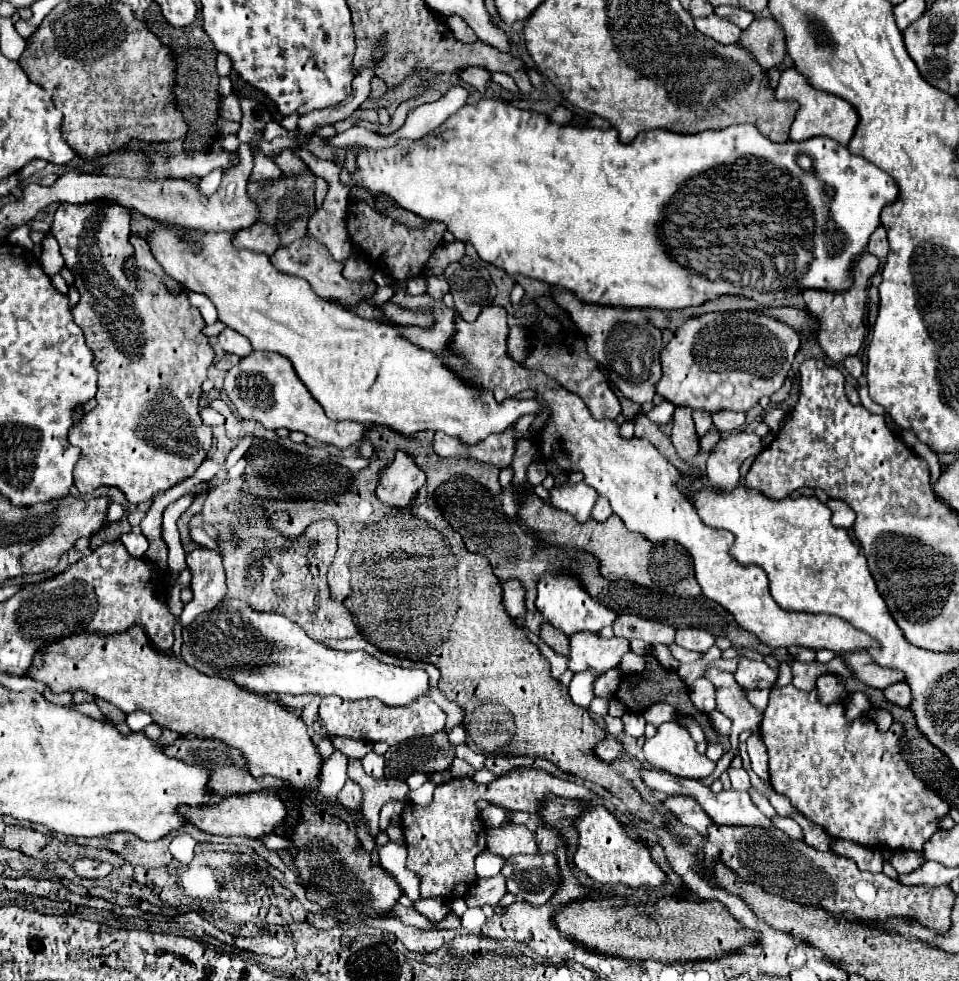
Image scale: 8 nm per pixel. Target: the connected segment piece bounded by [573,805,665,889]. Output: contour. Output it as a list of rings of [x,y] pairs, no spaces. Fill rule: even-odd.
[[[597,805],[591,813],[583,813],[577,821],[579,829],[579,845],[575,853],[575,865],[589,875],[591,879],[597,881],[599,887],[615,887],[615,885],[627,885],[631,889],[637,889],[641,885],[649,887],[659,887],[665,881],[663,871],[651,861],[649,851],[627,837],[619,821],[601,805]]]

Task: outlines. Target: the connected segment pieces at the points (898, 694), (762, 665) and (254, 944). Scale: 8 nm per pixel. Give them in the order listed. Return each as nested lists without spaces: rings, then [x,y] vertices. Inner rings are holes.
[[[907,683],[889,685],[883,693],[885,693],[885,697],[887,697],[891,703],[895,703],[895,705],[899,705],[899,707],[911,705],[911,703],[909,703],[909,701],[911,701],[911,689],[909,689]]]
[[[739,657],[739,669],[735,673],[735,681],[743,689],[743,695],[749,689],[771,689],[777,677],[779,677],[779,669],[771,669],[765,661]]]
[[[257,935],[257,937],[237,937],[235,945],[245,951],[253,951],[257,955],[271,955],[279,957],[285,953],[285,943],[271,935]]]

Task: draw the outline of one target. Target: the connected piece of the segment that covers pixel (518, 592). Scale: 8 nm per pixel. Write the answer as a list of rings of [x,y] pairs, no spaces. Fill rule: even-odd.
[[[509,579],[505,583],[501,583],[501,591],[503,591],[503,607],[511,617],[523,617],[525,615],[525,591],[519,585],[519,581]]]

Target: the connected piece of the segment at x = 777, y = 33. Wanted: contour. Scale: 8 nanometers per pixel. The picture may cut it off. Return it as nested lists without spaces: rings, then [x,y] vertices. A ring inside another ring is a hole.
[[[773,17],[755,19],[741,33],[741,43],[757,57],[757,61],[765,69],[773,69],[787,55],[783,29],[779,27],[779,23]]]

